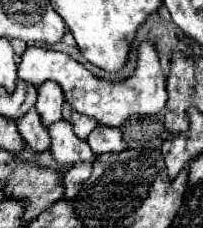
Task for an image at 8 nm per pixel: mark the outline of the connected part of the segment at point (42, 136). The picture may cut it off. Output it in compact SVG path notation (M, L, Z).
M32 108L24 118L20 118L18 124L18 132L24 138L26 146L34 152L44 152L50 148L50 138L48 138L48 130L44 130L40 126L40 118L36 114L36 110Z

